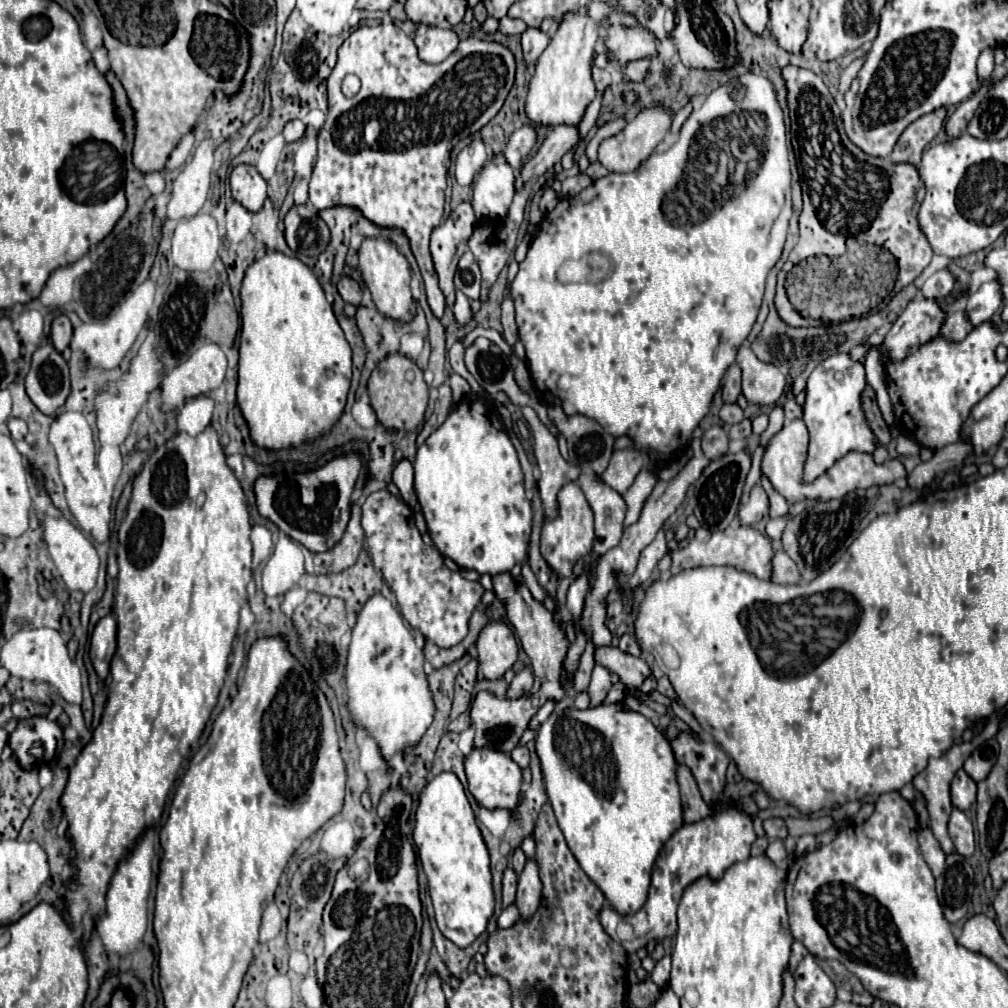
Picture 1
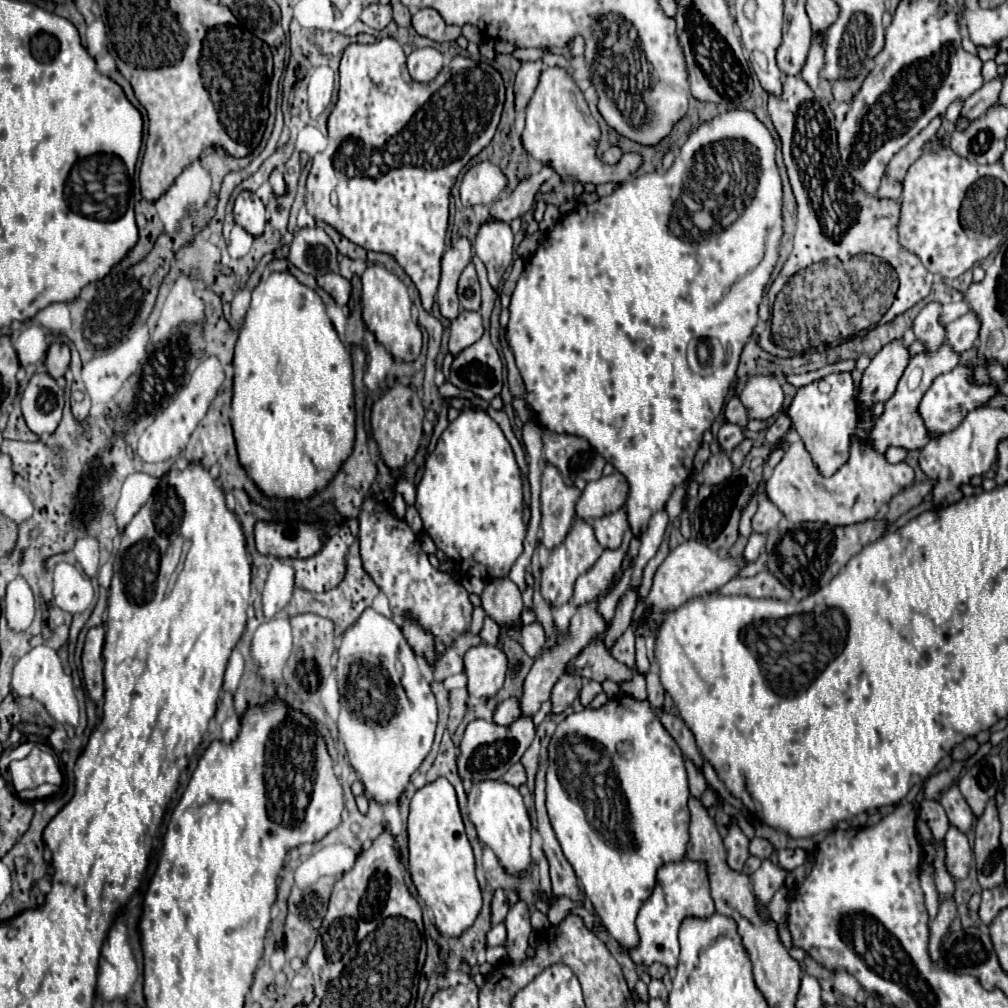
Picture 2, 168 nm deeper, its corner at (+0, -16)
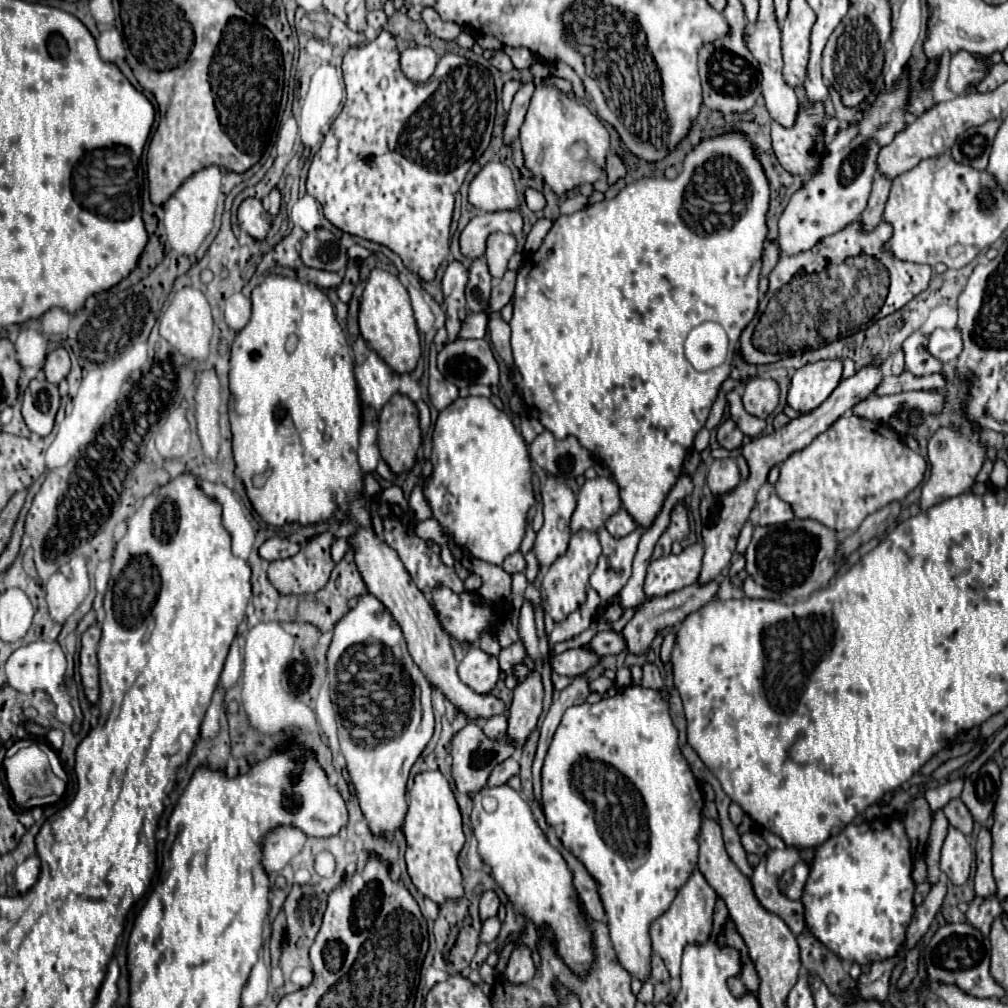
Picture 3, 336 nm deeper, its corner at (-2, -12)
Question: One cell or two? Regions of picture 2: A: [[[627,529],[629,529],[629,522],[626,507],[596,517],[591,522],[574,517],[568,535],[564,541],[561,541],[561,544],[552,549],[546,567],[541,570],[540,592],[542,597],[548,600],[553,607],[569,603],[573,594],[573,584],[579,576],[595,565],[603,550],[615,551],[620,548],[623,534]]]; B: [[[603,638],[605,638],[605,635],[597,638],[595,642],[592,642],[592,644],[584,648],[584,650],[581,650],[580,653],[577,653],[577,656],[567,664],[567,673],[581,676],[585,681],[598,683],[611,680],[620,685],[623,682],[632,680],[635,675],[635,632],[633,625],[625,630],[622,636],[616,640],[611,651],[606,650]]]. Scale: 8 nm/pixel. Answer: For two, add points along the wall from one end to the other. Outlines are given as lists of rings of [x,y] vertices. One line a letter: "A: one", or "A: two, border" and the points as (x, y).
A: two, border (590, 522), (595, 540), (603, 549)
B: two, border (611, 651), (610, 653), (621, 663), (634, 669)

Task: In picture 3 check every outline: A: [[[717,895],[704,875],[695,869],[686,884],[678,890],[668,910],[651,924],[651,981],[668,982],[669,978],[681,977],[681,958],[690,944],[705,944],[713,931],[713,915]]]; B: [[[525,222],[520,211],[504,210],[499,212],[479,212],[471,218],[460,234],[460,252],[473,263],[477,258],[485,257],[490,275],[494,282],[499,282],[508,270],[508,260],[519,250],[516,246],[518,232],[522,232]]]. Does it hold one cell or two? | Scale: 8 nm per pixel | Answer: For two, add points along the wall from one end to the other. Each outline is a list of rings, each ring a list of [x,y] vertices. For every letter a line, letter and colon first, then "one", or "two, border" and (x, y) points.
A: two, border (653, 953), (663, 961), (669, 977)
B: two, border (516, 236), (500, 231), (493, 232), (486, 239), (485, 256)

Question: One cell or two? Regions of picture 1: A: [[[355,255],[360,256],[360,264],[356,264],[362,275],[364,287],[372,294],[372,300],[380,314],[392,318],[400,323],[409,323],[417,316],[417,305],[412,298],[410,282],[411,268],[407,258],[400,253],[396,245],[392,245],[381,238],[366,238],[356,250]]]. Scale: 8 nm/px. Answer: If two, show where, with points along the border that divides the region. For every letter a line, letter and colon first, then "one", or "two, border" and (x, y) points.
A: one

